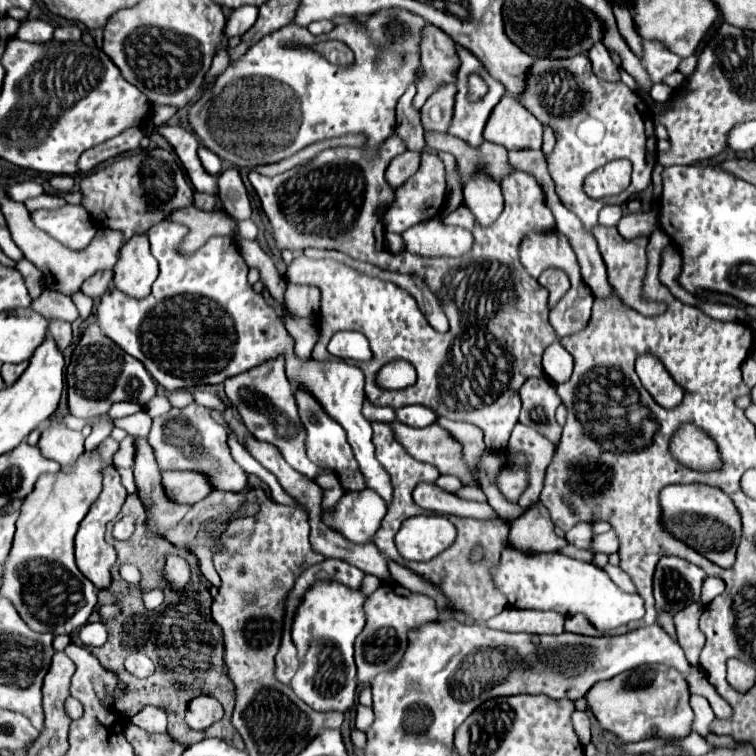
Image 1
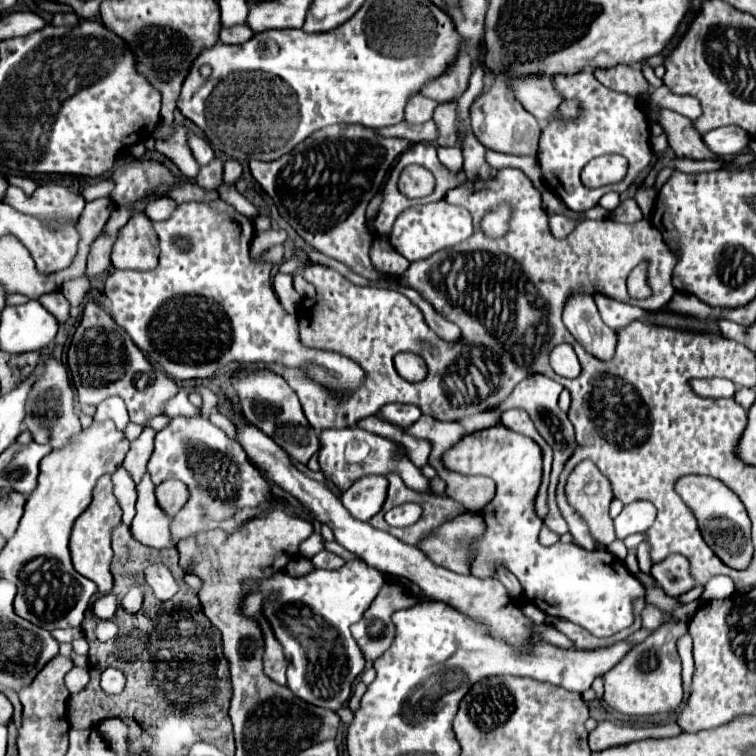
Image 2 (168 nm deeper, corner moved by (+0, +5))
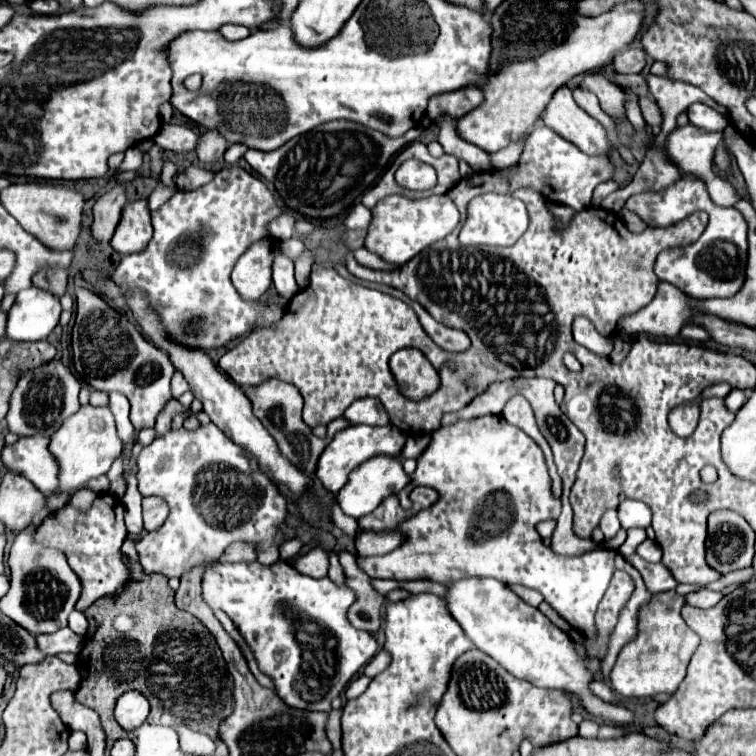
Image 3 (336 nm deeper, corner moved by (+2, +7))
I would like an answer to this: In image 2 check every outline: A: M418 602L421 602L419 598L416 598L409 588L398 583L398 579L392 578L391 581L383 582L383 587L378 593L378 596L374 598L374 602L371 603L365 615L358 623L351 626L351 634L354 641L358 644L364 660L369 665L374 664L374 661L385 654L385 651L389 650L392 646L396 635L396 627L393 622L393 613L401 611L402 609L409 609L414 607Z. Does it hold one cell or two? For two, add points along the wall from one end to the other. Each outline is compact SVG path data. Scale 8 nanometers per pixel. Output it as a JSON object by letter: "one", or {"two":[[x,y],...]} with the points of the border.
{"A":"one"}

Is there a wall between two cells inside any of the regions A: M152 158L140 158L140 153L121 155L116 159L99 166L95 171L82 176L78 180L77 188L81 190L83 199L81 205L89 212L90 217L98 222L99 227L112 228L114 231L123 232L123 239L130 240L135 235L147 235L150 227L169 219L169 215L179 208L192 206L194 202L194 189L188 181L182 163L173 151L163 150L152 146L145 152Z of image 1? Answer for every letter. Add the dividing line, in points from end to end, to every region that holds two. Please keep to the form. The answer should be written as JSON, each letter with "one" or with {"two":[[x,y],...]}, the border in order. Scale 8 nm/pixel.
{"A":"one"}

